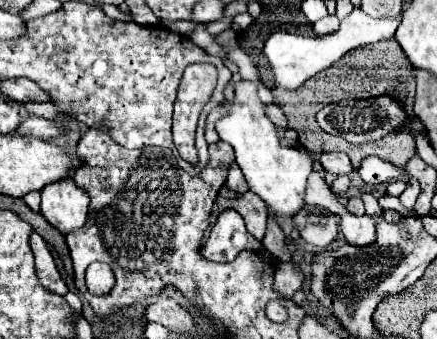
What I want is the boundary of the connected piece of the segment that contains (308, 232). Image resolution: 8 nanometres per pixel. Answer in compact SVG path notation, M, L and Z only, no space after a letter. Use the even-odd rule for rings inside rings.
M305 205L305 209L301 209L301 213L295 217L301 237L317 247L327 247L331 241L335 241L339 233L339 221L339 215L333 215L315 205Z

